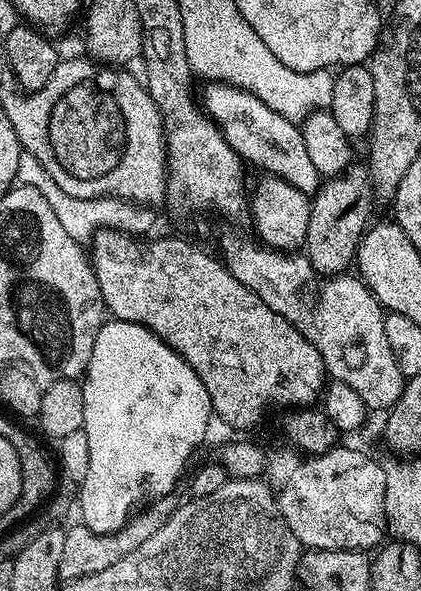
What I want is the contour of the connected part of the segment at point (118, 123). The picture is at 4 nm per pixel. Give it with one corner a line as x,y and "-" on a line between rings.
97,69
95,75
85,79
79,79
77,83
73,83
71,87
67,87
51,105
49,115
47,115
47,141
53,153
53,163
61,167
63,175
69,175
71,181
81,181
81,183
89,183
89,181
99,181
111,173
117,171
119,175
119,165
126,160
127,145
129,145
129,129
127,129
127,117
123,113
121,103
125,101
117,101
115,93
111,89
101,89
97,83

